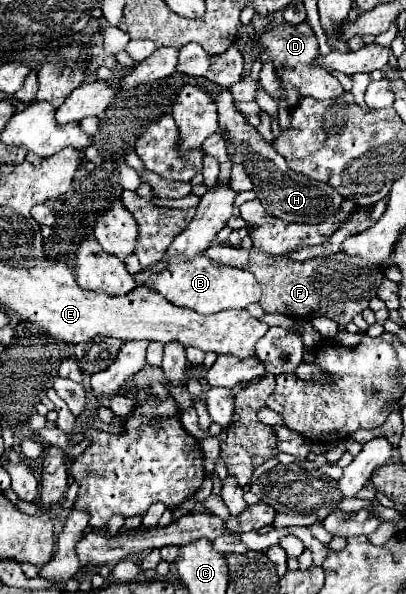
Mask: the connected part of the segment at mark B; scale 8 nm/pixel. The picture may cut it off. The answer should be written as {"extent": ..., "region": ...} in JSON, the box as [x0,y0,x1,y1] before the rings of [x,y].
{"extent":[151,254,261,314],"region":[[[197,254],[197,258],[169,258],[161,272],[151,274],[151,288],[163,294],[171,304],[191,308],[199,314],[217,314],[227,308],[247,308],[249,304],[259,302],[261,296],[261,288],[251,272],[223,266],[205,254]]]}

